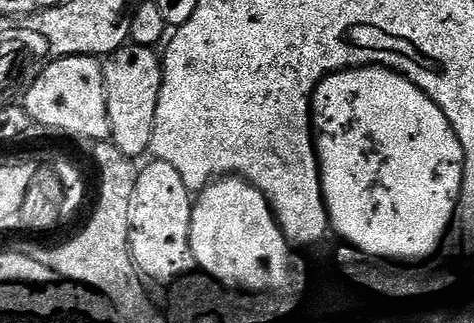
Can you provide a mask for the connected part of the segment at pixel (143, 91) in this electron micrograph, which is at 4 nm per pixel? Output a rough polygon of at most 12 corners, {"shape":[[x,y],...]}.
{"shape":[[127,41],[105,56],[106,126],[145,152],[162,84],[159,52]]}

